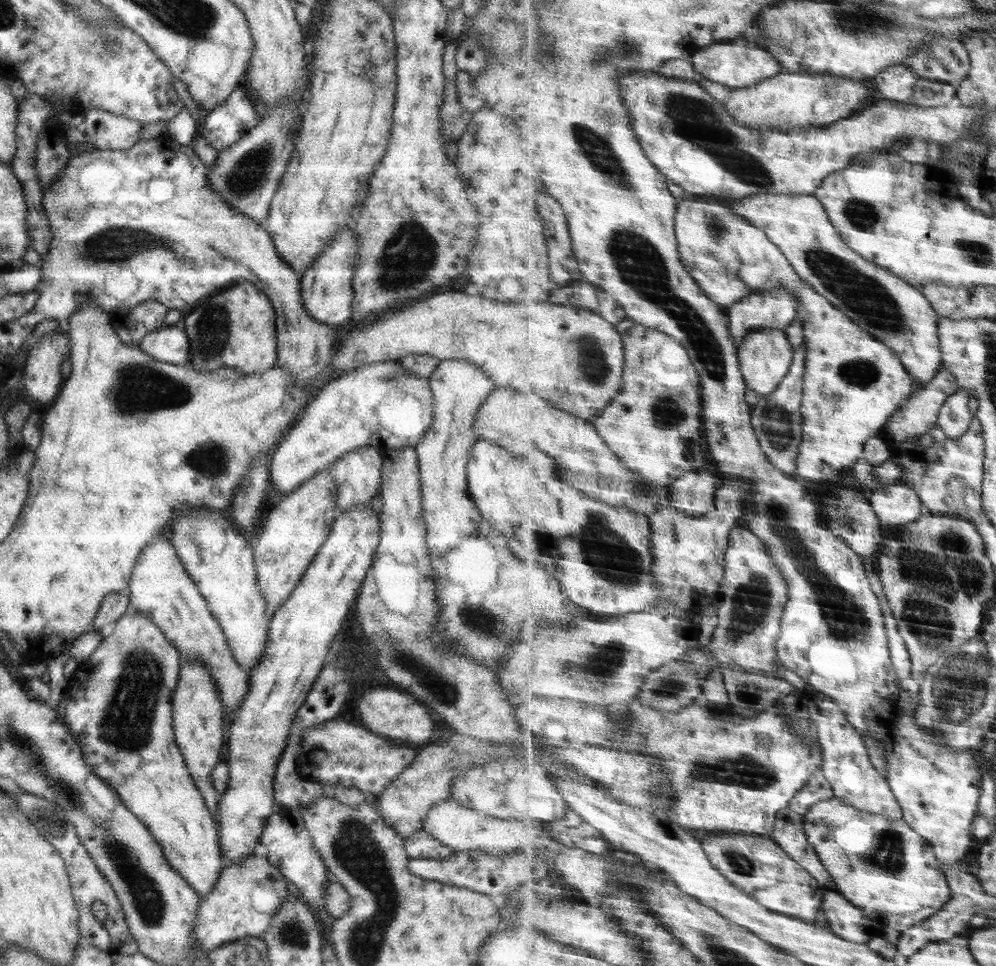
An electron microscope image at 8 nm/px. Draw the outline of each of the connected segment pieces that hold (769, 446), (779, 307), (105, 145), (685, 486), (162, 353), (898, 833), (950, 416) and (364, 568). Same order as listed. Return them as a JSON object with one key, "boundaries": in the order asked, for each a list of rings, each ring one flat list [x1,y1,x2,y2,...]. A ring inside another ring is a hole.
{"boundaries":[[[804,343,803,347,798,350,790,373,782,381,780,388,770,395,760,395,759,401,753,409,753,426,757,431,762,449,766,450,766,454,770,454,770,460,778,468,786,470,785,473,791,476,794,476,797,472,797,461,801,452,801,443,803,442,805,418,802,408,806,360,808,360,808,343],[784,444,786,444,786,448,784,448]],[[790,289,758,291,730,308,730,331,734,341,742,346,752,331,762,327,788,328,798,319,800,299]],[[90,109,86,112,82,130,86,140,96,149,130,150,140,141,142,123,128,119,102,109]],[[709,470,688,473,672,486,671,506,692,516,708,515,717,509,721,482,721,476]],[[165,325,162,330,149,332,140,340,138,348,152,358,170,364,190,363,190,339,186,331,174,328,174,325]],[[834,796,820,801,804,814,804,827,812,845,818,849,824,865,836,879,838,891,866,911,870,920,880,920,896,930,908,930,939,914,952,900,952,887,944,870,944,863,937,856,932,843,906,820,894,820,884,814,870,814,848,806,842,798]],[[956,390,942,407,937,426,946,432,949,438,961,438,970,431,974,420,974,414,970,410,970,397,968,390]],[[375,500,368,507,356,507,354,510,340,513,334,520,330,534,318,554,314,556,312,565,306,570,292,596,270,615,267,627,266,649,262,660,256,663,248,676,248,691,241,700,228,730,228,760,229,778,228,789,218,800,217,822,220,832,220,850,224,854,225,866,232,862,246,860,254,854,254,848,260,844,260,836,270,814,276,810,274,798,274,778,279,770,278,764,282,752,287,747,290,736,290,724,304,705,306,696,313,688,318,674,324,668,324,660,332,649,336,634,342,632,344,622,350,608,356,602,358,590,364,582,368,570,373,566,375,554,380,540,380,520,376,514]]]}

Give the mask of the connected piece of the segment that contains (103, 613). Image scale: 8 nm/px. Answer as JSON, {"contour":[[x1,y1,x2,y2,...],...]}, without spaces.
{"contour":[[112,592,112,594,104,596,104,602,100,604,100,610,98,610,90,629,99,630,101,634,107,636,114,630,116,621,129,611,131,608,128,593]]}

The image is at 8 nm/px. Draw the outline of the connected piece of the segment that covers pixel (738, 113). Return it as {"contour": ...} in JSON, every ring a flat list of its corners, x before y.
{"contour":[[782,71,756,86,736,90,712,80,700,84,714,97,726,103,728,111,734,115,738,123,751,129,798,130,812,126,826,127,848,118,852,110,858,108,872,94,870,86,863,80,823,72]]}

